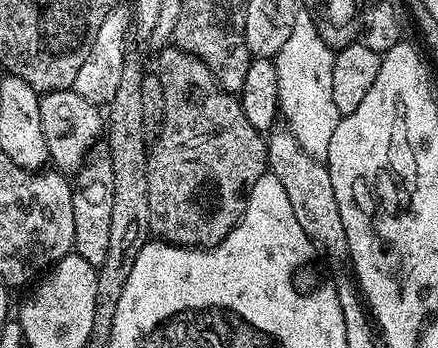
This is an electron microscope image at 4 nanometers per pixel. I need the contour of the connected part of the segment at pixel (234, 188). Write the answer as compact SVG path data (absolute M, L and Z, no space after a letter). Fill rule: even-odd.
M168 44L158 51L159 68L157 75L164 88L165 94L165 110L164 122L160 128L159 136L154 142L150 143L148 158L148 204L149 204L149 220L150 233L156 239L171 243L172 246L185 246L188 248L210 248L221 244L221 240L225 240L225 236L229 236L229 232L233 232L233 228L243 218L243 213L247 207L247 197L249 192L253 192L253 184L257 184L257 180L261 180L263 174L268 173L267 168L267 139L257 128L253 128L249 124L249 120L245 120L245 112L241 108L238 97L230 90L224 90L223 85L213 76L213 72L209 72L209 68L197 56L193 56L189 52L179 49L174 44Z

